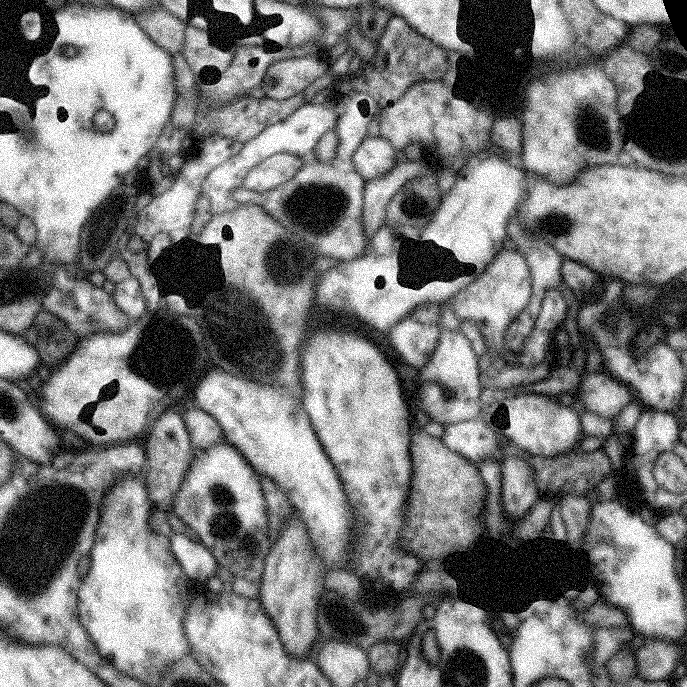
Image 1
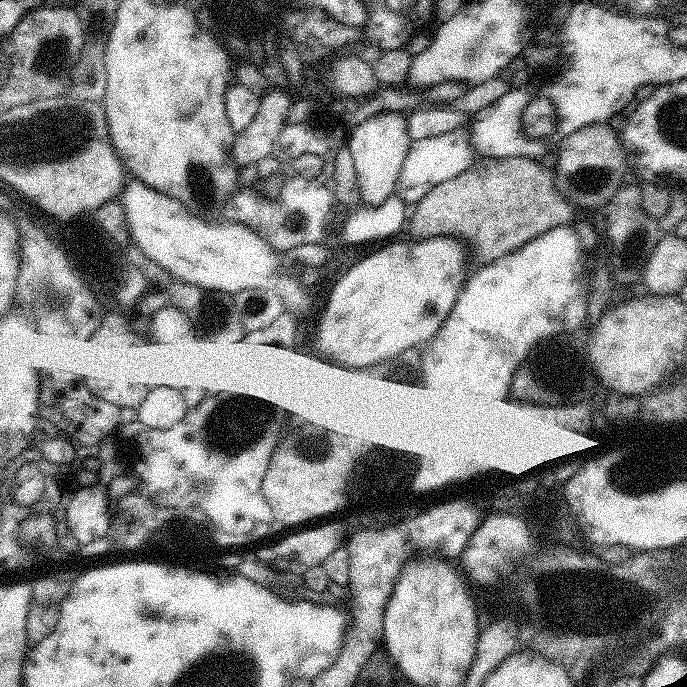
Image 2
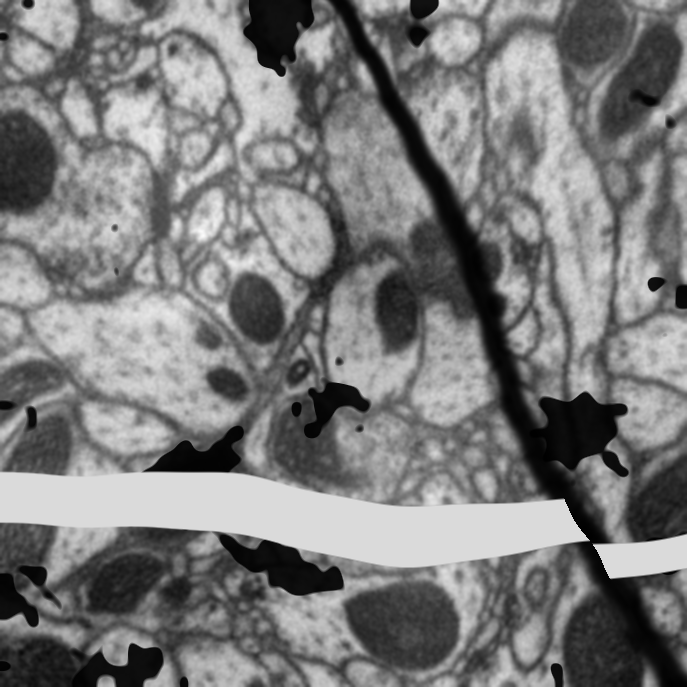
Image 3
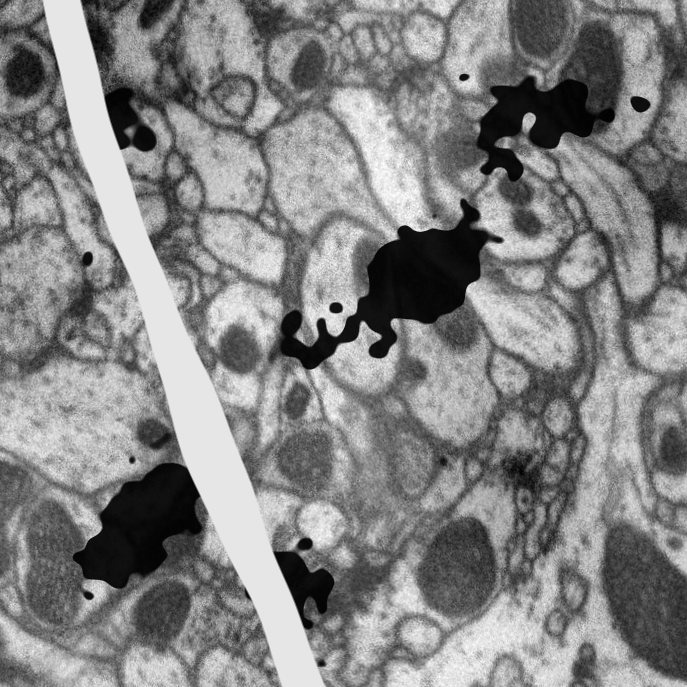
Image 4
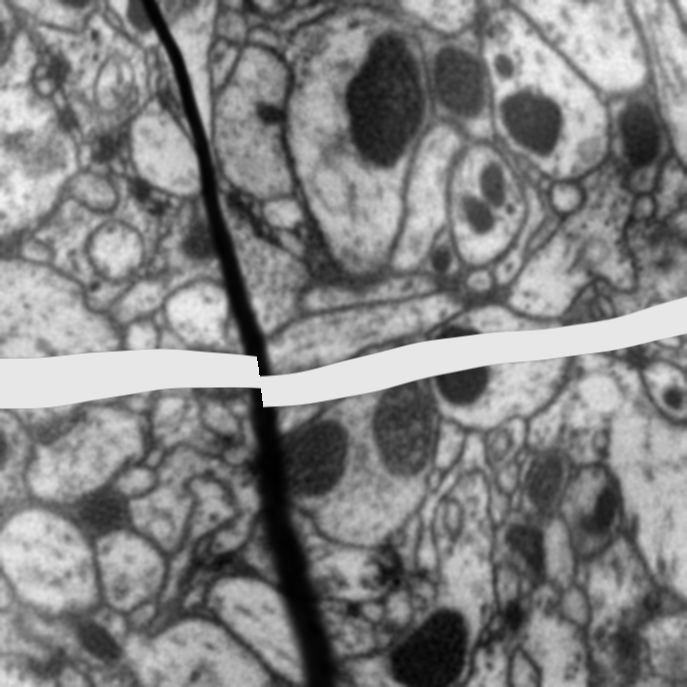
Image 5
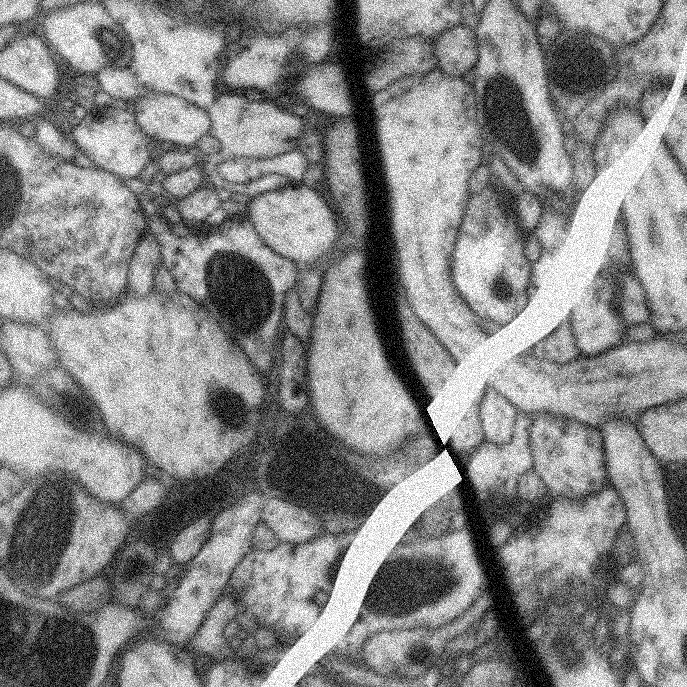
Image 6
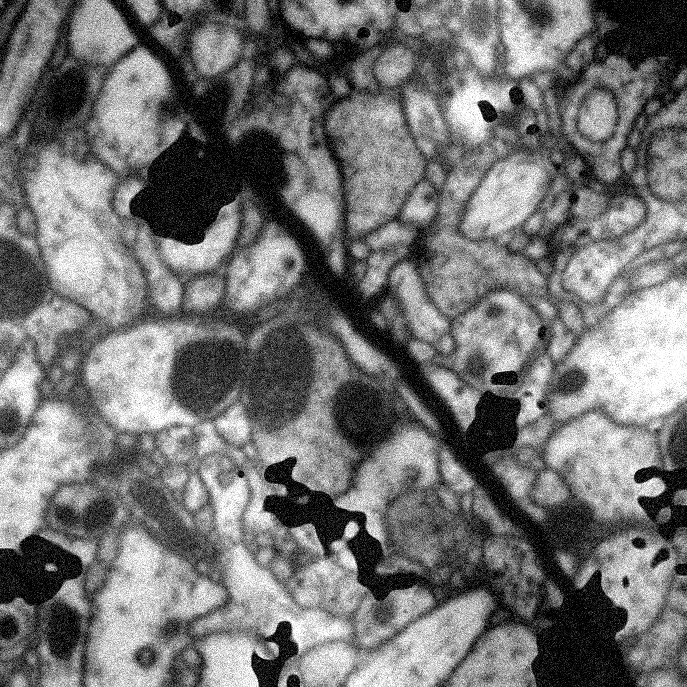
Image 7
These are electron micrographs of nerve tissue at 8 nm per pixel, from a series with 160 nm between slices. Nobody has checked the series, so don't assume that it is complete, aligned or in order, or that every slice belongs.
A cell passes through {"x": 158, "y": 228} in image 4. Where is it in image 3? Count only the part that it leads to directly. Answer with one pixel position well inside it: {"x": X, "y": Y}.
{"x": 196, "y": 147}

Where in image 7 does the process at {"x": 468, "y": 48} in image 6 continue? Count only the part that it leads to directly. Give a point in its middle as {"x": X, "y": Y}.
{"x": 213, "y": 48}

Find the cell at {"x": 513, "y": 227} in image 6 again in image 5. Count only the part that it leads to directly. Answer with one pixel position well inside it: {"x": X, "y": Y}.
{"x": 488, "y": 210}

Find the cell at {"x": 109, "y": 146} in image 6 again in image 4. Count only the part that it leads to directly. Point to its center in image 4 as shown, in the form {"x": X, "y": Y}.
{"x": 38, "y": 203}

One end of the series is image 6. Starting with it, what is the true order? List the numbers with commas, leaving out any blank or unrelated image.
6, 3, 4, 2, 1, 7, 5

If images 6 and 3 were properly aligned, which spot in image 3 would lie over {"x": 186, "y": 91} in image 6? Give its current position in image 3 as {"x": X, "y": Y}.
{"x": 226, "y": 51}

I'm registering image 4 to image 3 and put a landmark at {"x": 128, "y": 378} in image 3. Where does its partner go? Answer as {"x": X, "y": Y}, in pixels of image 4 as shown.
{"x": 101, "y": 461}

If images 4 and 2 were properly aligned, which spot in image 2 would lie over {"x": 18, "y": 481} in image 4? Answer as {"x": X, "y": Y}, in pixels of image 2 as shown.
{"x": 93, "y": 88}

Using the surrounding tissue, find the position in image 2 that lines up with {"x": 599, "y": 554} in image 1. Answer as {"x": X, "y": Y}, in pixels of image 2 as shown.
{"x": 514, "y": 38}

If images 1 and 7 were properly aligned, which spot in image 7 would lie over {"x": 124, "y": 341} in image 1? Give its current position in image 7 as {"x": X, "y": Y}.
{"x": 155, "y": 412}

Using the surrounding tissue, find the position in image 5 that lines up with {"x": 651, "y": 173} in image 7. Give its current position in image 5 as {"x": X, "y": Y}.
{"x": 62, "y": 164}

